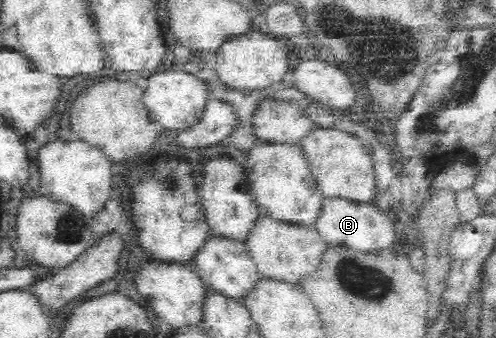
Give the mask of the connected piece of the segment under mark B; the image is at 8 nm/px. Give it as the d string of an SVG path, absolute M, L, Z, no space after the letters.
M324 198L322 210L314 224L327 246L332 248L355 248L358 252L370 253L384 249L396 249L400 238L396 236L394 224L386 211L375 203L360 204L349 199Z

